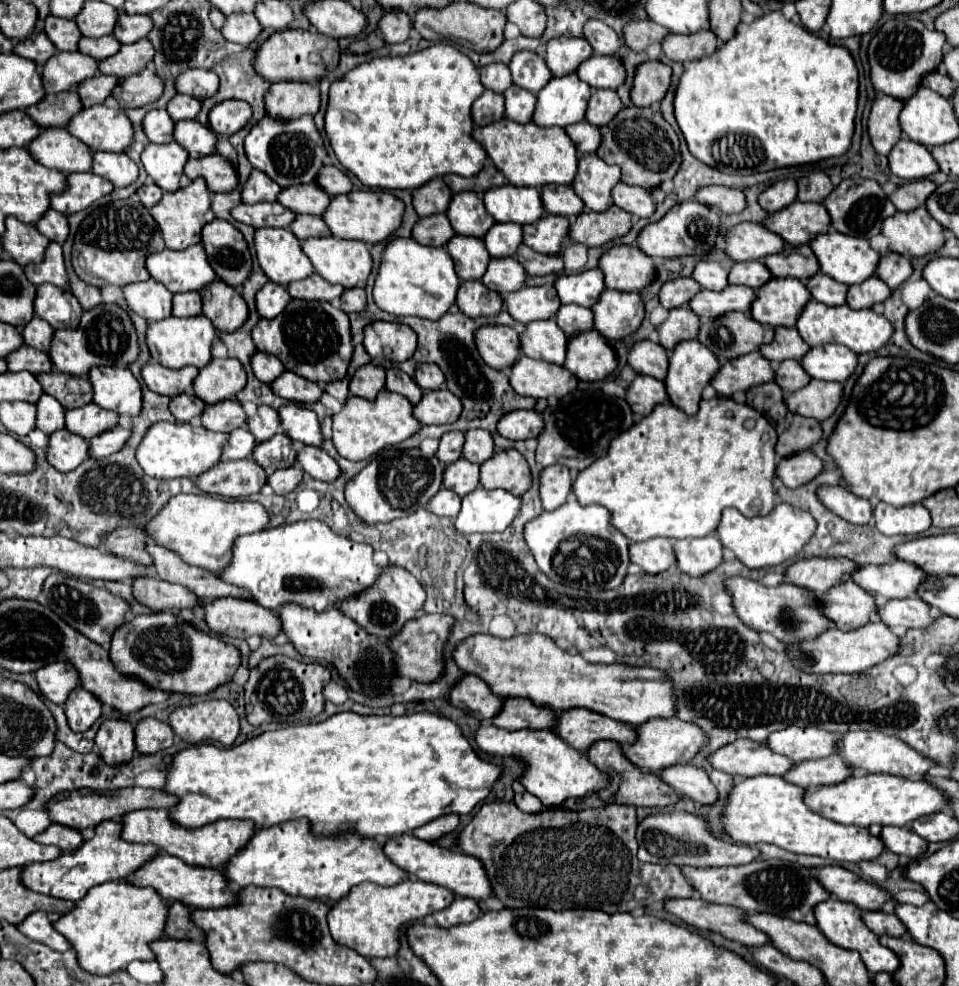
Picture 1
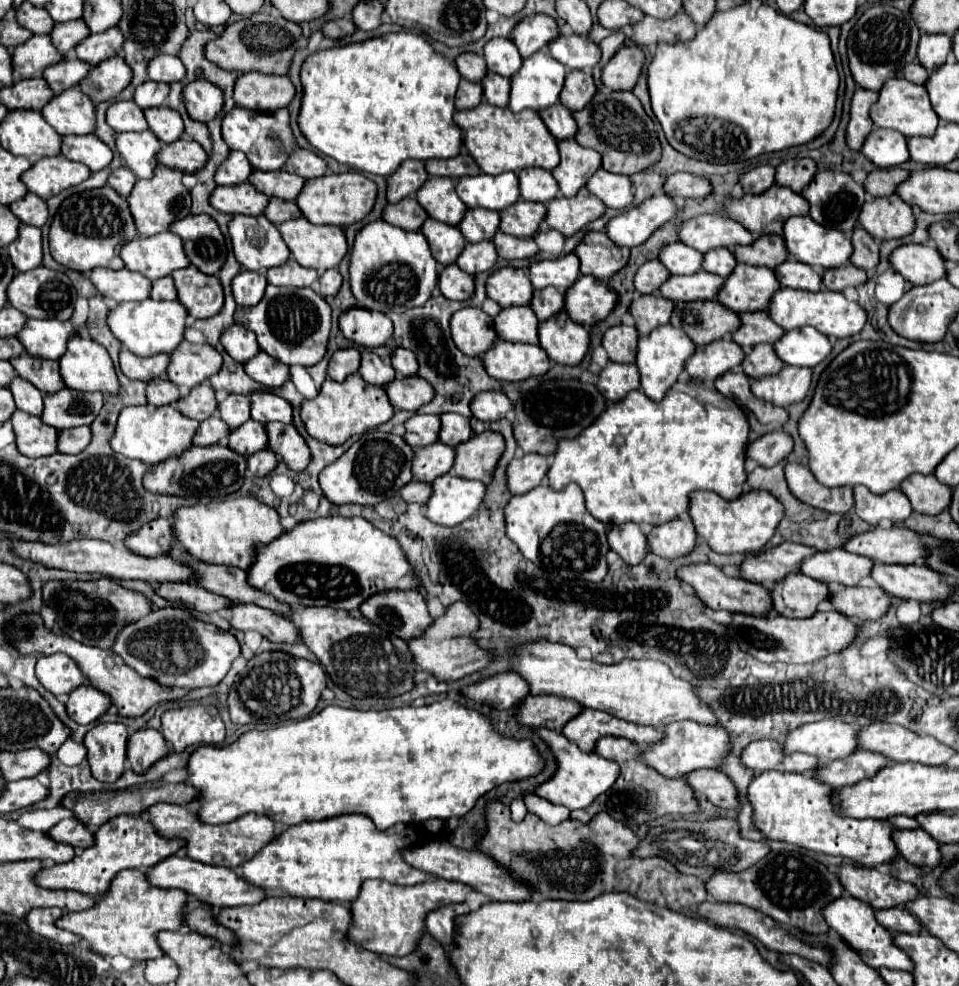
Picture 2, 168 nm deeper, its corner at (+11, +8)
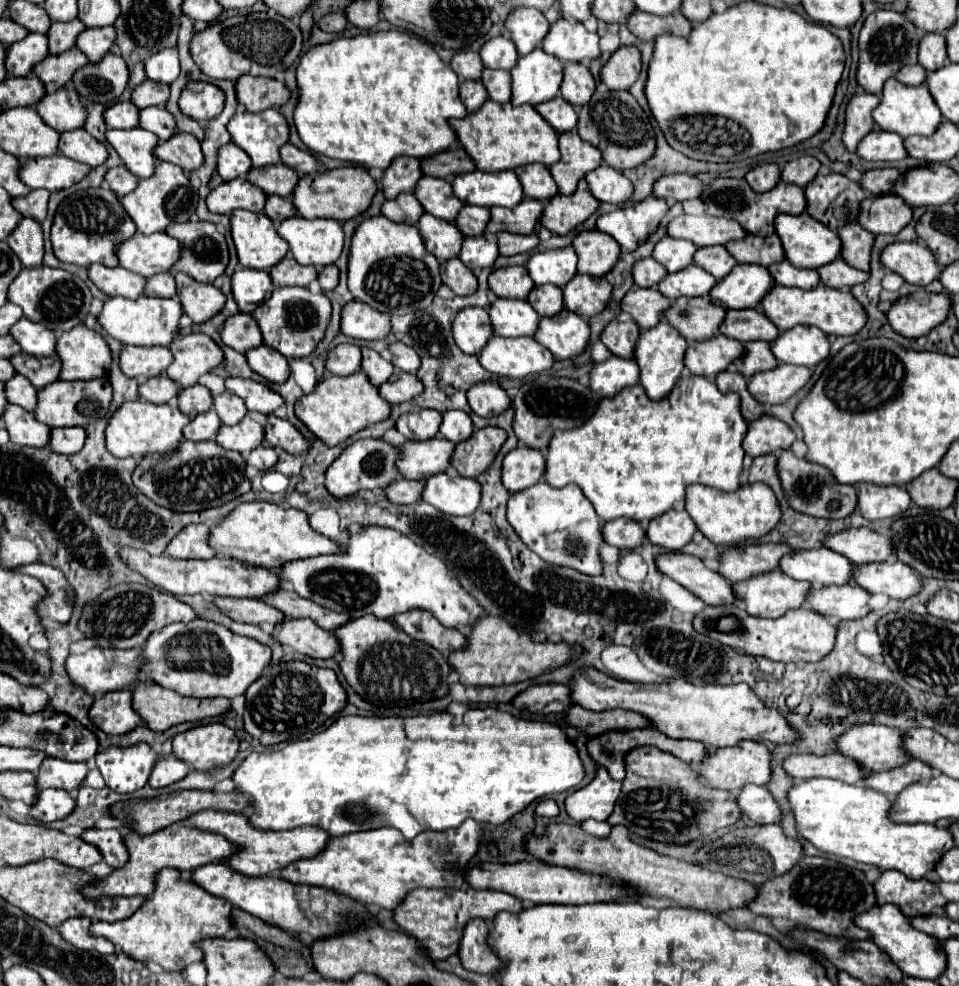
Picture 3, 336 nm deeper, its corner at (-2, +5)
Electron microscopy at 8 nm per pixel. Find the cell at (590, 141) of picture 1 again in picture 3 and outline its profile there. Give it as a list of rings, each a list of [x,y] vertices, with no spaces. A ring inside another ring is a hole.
[[[560,96],[536,106],[536,112],[558,132],[570,132],[576,126],[576,110]]]

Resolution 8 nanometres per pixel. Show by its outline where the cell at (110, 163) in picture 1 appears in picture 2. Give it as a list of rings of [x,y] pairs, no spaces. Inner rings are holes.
[[[65,135],[61,155],[71,161],[85,163],[91,171],[101,171],[111,165],[113,153],[97,135]]]

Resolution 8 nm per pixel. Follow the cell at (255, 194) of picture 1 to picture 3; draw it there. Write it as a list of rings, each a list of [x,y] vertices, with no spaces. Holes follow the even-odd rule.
[[[226,144],[226,146],[218,148],[218,166],[216,166],[216,172],[222,176],[222,180],[246,178],[250,168],[252,168],[252,162],[250,162],[248,154],[244,154],[234,144]]]

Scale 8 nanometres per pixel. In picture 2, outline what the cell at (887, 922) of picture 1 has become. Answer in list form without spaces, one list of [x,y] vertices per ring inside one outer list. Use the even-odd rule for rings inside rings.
[[[879,909],[875,911],[875,919],[881,923],[881,927],[887,927],[889,933],[919,933],[921,925],[913,915],[909,915],[905,909]]]

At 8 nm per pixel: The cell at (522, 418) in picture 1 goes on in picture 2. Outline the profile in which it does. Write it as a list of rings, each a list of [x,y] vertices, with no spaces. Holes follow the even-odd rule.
[[[485,391],[483,395],[477,395],[471,401],[471,411],[473,411],[473,417],[485,423],[493,423],[509,417],[513,413],[513,403],[501,391]]]

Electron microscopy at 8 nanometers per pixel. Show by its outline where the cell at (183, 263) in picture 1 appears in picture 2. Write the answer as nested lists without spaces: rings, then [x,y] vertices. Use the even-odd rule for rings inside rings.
[[[171,231],[133,239],[123,247],[121,257],[127,269],[137,271],[151,281],[167,277],[171,275],[171,271],[191,265],[183,249],[183,239],[179,235],[173,235]]]

